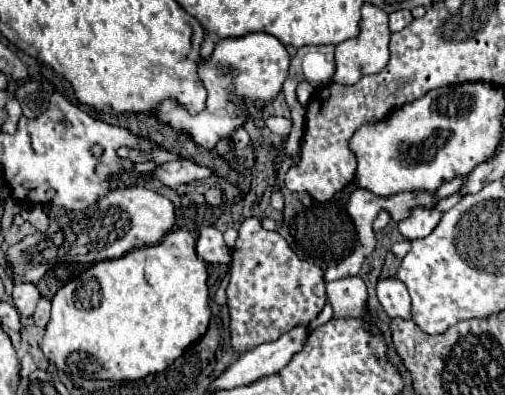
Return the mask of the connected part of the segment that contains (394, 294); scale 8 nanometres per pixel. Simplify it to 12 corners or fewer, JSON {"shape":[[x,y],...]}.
{"shape":[[397,277],[377,281],[389,317],[411,319],[411,297]]}

